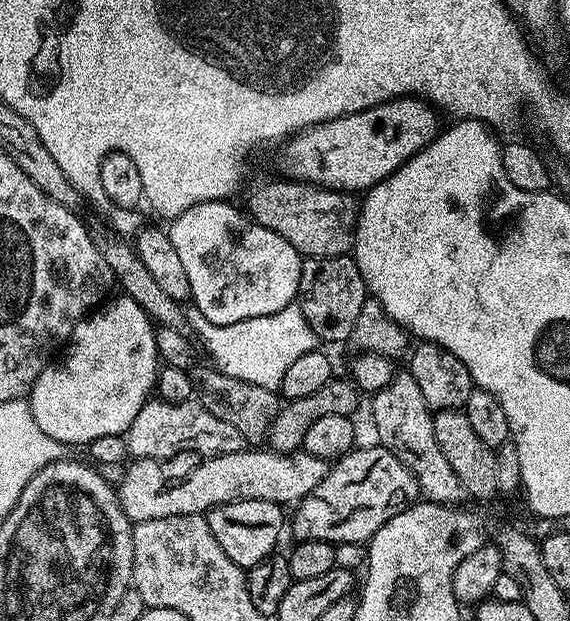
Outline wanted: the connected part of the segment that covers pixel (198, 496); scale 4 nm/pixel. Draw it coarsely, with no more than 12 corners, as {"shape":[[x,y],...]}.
{"shape":[[245,447],[181,481],[136,459],[118,481],[128,520],[207,514],[231,501],[295,506],[329,462]]}

